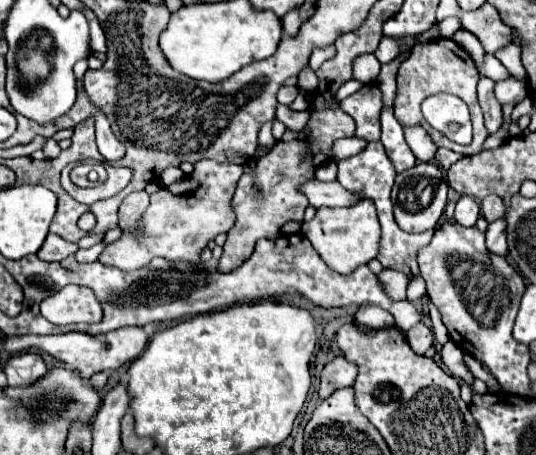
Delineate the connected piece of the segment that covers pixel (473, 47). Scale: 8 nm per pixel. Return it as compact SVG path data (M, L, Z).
M462 27L452 35L452 39L474 59L476 67L480 69L480 67L482 67L482 57L486 55L482 43L478 43L478 39L474 39L474 35L470 35L470 31L466 31L466 29L462 29Z

